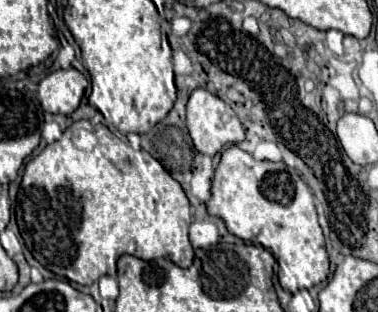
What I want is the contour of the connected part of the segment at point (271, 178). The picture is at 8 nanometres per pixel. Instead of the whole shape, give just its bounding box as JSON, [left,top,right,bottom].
[207,146,329,292]

